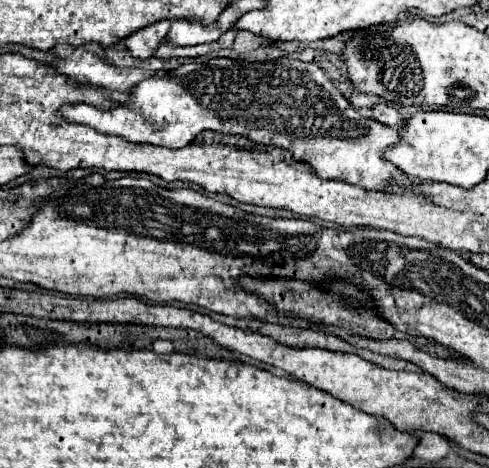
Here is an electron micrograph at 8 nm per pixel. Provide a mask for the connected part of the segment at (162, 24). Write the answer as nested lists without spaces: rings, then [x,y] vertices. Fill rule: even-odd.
[[[158,21],[156,25],[150,25],[148,29],[140,29],[136,33],[132,33],[124,45],[130,51],[132,57],[144,61],[154,57],[154,51],[160,47],[160,43],[166,39],[166,33],[170,29],[172,21]]]

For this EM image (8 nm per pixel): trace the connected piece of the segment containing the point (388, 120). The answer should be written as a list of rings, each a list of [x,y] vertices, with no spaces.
[[[382,103],[372,107],[372,119],[380,121],[380,123],[384,123],[388,127],[396,127],[396,129],[400,129],[404,125],[404,117],[396,109],[392,109],[388,105],[382,105]]]

